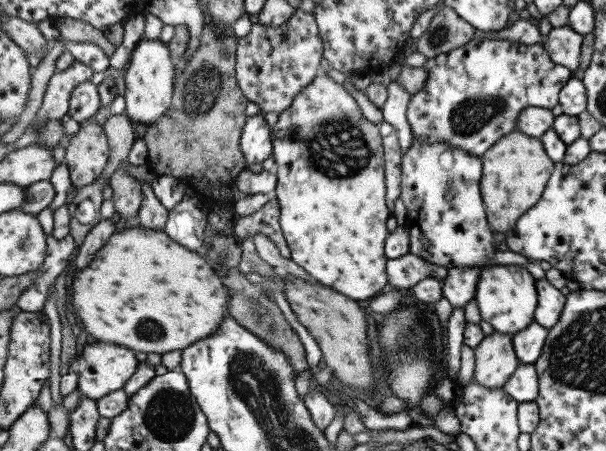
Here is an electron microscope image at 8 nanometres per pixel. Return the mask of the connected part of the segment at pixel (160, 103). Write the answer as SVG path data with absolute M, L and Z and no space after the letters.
M159 39L139 41L130 55L129 67L124 77L125 113L133 122L145 126L162 119L163 115L170 111L174 99L175 77L175 63L167 49L167 43L163 43Z

